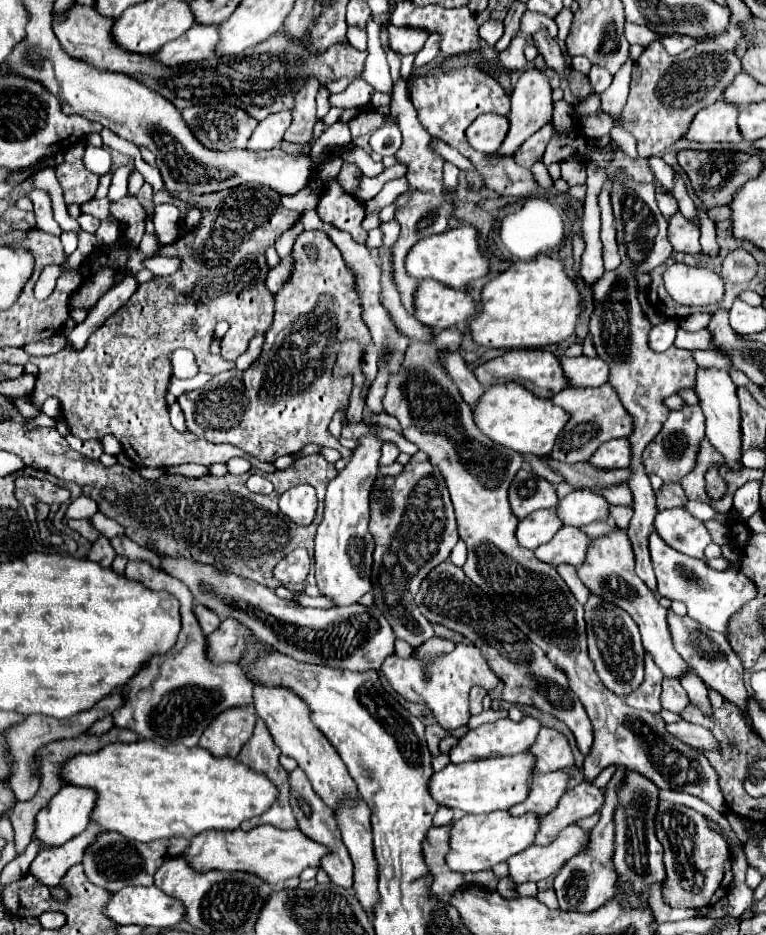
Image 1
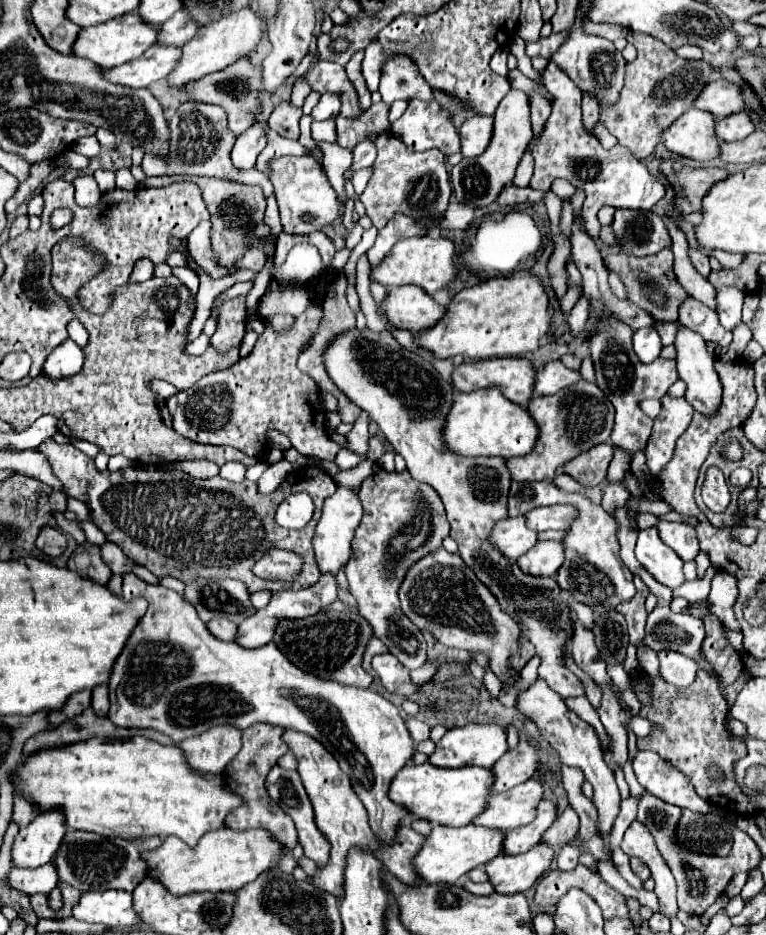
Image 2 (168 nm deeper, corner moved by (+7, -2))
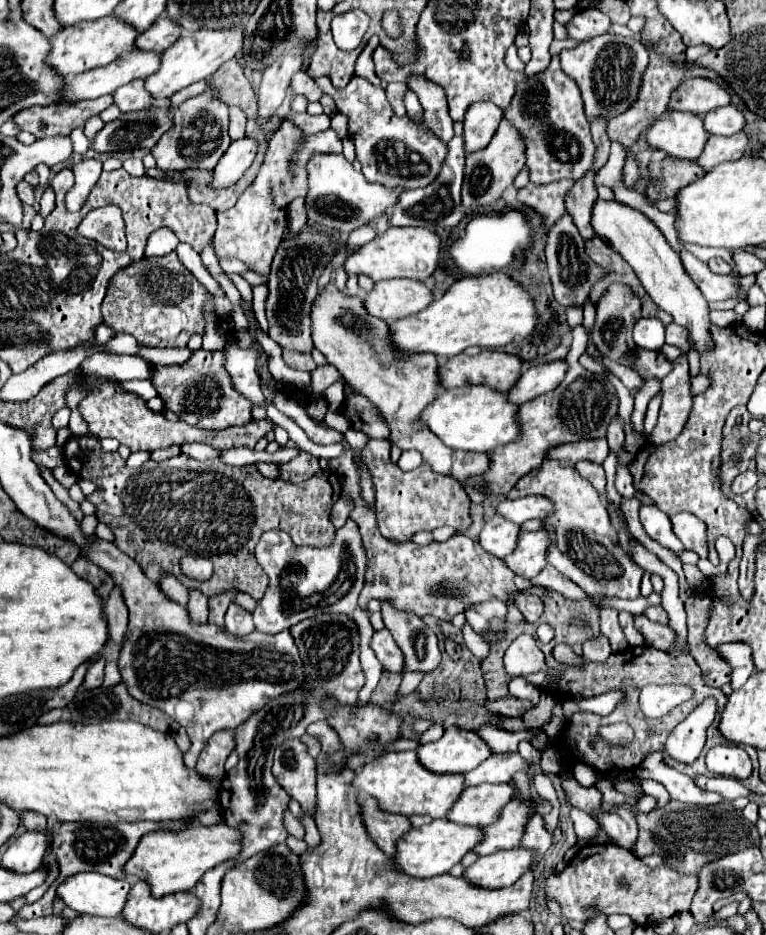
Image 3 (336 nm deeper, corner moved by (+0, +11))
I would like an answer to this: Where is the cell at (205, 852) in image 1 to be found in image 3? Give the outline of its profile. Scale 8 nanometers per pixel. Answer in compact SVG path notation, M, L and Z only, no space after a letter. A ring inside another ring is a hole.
M227 823L217 825L199 825L199 827L185 827L181 831L175 829L161 829L147 833L141 837L133 857L125 865L125 873L139 877L151 885L151 893L155 897L177 893L177 891L191 891L203 873L217 867L219 863L233 863L241 855L243 833Z

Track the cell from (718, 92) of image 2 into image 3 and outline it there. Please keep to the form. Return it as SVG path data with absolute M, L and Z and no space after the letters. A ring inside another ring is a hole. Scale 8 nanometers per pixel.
M687 77L673 93L669 111L689 111L703 115L711 109L731 103L731 95L711 79Z

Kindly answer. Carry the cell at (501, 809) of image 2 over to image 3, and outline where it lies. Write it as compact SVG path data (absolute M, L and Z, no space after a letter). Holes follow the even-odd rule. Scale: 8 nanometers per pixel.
M511 783L467 787L465 793L461 793L457 805L453 805L449 821L457 821L461 825L487 827L499 819L503 807L513 801L515 795L517 791Z

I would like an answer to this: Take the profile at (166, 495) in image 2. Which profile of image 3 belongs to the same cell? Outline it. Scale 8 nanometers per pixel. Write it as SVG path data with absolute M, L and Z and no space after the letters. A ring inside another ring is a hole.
M69 437L63 445L63 455L67 467L81 479L89 479L97 485L97 491L89 497L97 507L97 519L105 523L113 535L115 545L127 553L131 559L135 559L143 573L159 583L161 571L167 569L177 579L181 579L185 585L197 583L197 587L209 597L225 591L235 583L241 591L251 593L257 601L263 597L269 585L269 577L261 569L261 565L255 561L253 549L261 537L261 533L269 529L281 529L287 531L295 545L309 545L309 547L329 547L335 539L335 529L329 521L331 507L333 507L333 485L329 481L331 471L323 469L315 473L311 479L303 483L291 483L283 479L267 479L263 477L255 465L245 467L229 467L223 465L219 459L209 461L195 461L193 457L181 453L177 457L165 459L165 461L145 461L137 469L129 469L125 461L121 461L121 455L113 453L113 471L109 471L105 463L105 453L101 449L101 439L97 437ZM185 555L201 555L207 557L215 567L215 577L209 581L191 581L181 571L181 557Z

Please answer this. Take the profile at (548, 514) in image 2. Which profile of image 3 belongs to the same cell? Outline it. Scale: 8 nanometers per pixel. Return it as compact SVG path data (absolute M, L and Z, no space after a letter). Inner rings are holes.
M529 495L523 499L503 499L497 505L497 513L507 517L513 523L525 523L529 519L545 519L553 513L553 501L549 501L547 497L541 495Z

